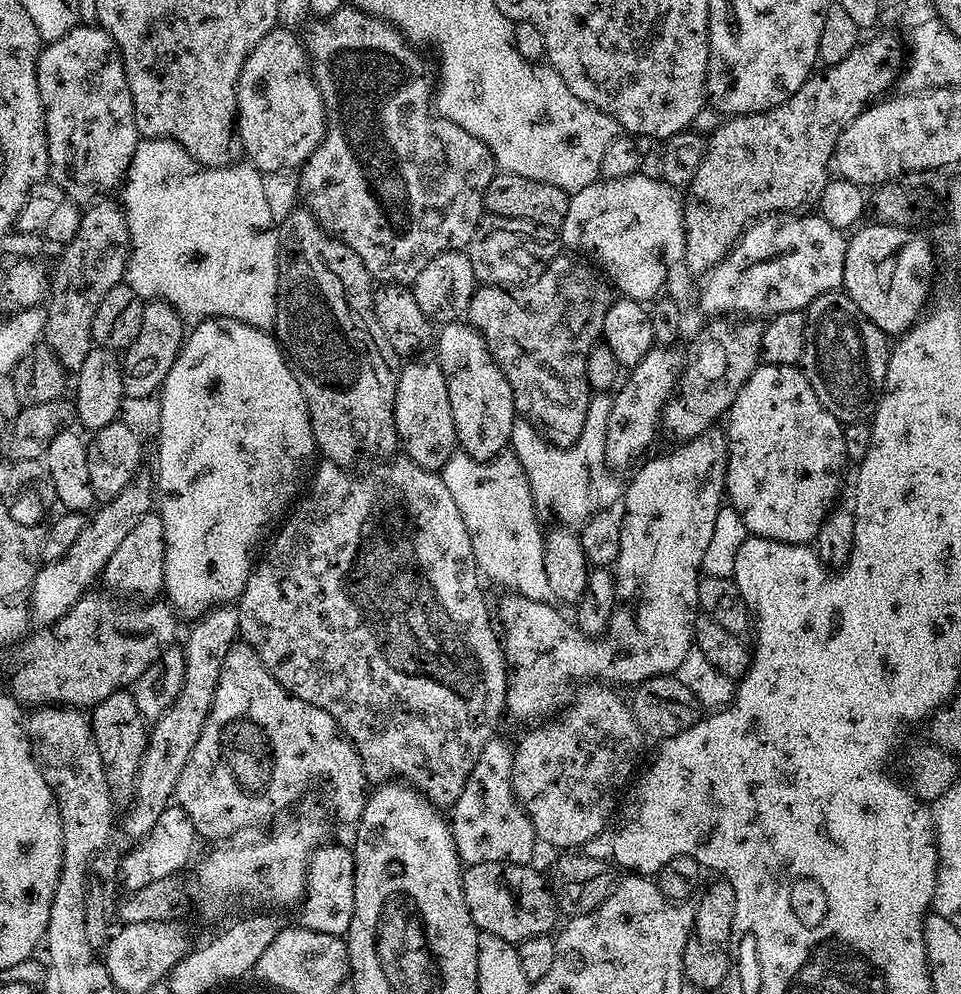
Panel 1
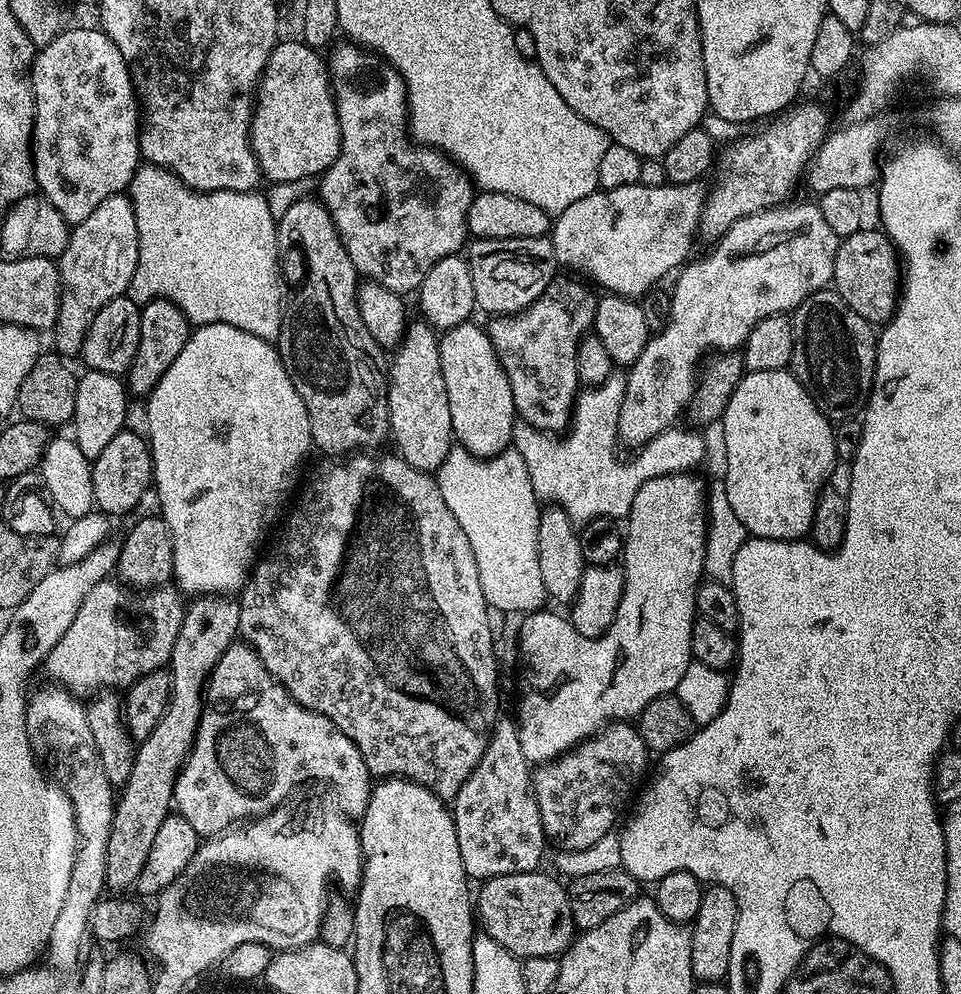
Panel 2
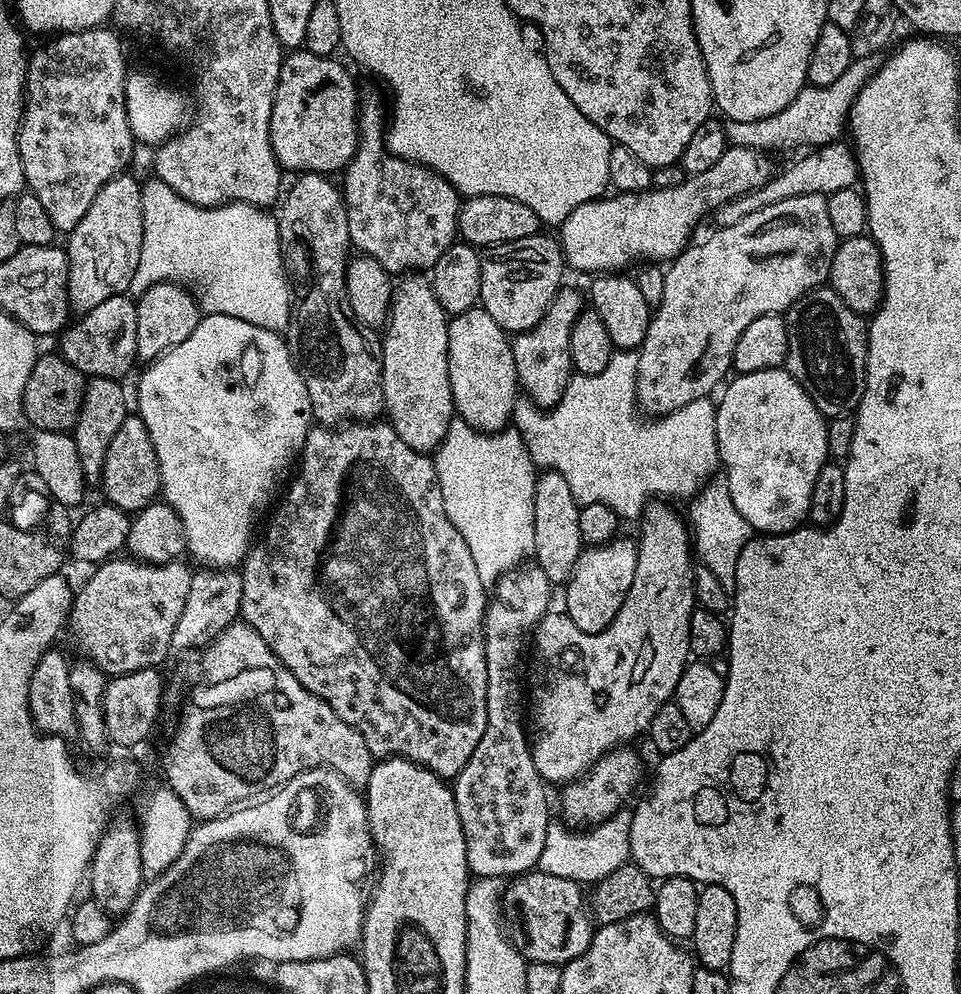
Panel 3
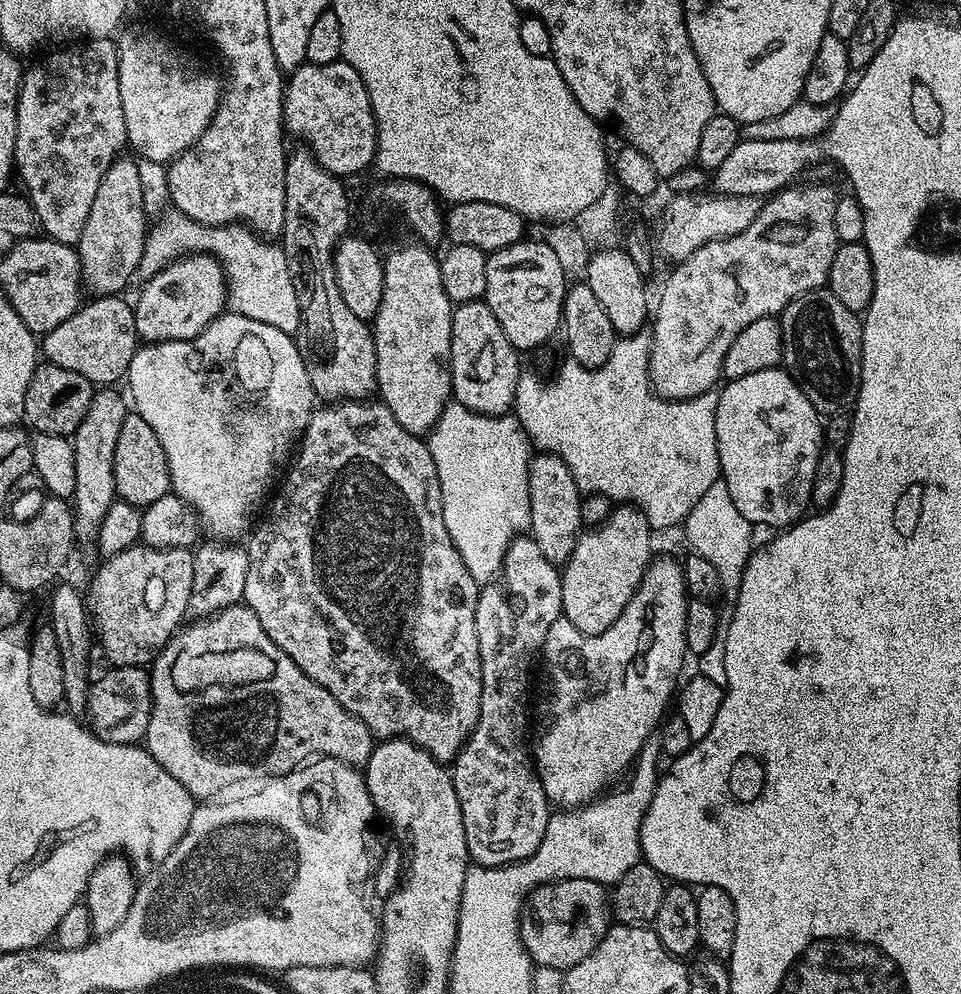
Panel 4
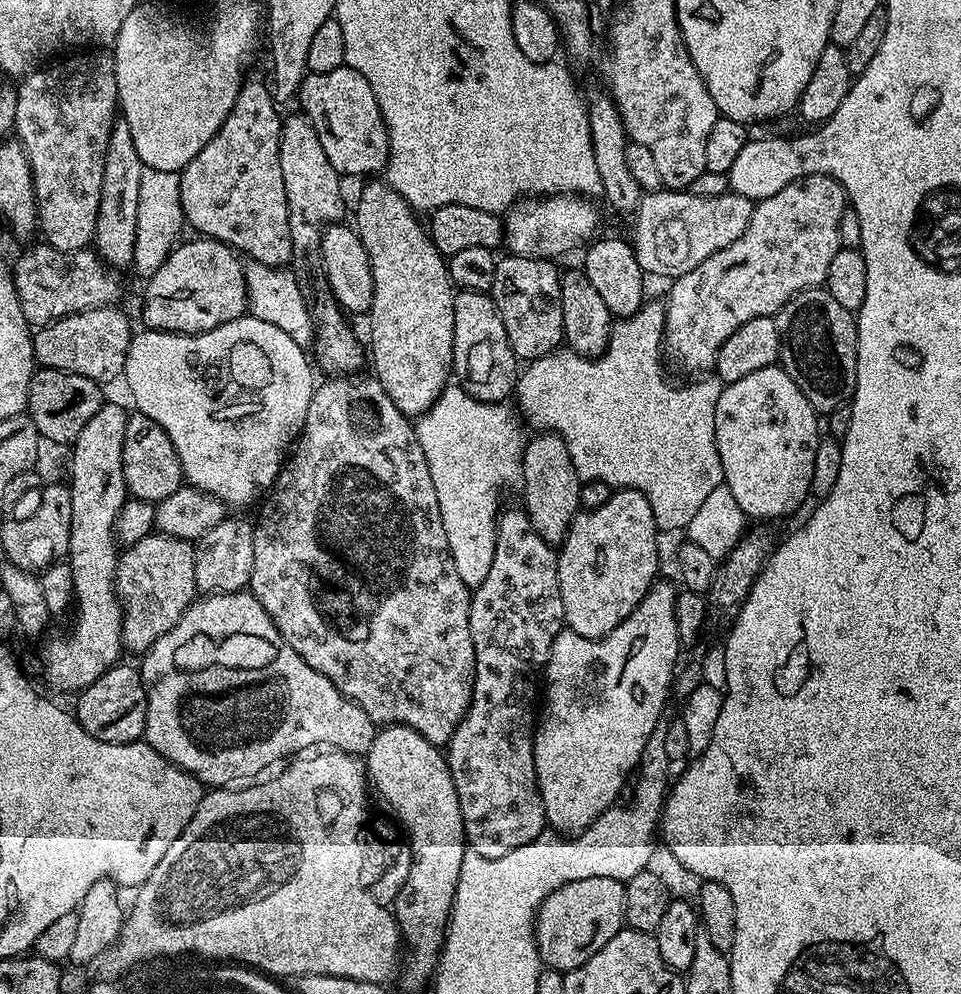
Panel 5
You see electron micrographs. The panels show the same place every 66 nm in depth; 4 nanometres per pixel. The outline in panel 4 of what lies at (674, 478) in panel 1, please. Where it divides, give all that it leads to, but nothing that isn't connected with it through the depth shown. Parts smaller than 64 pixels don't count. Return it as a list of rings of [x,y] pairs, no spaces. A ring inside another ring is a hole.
[[[668,556],[661,560],[659,557],[649,564],[634,598],[626,602],[626,610],[622,610],[619,618],[602,634],[582,634],[563,618],[546,630],[542,661],[544,672],[552,683],[552,697],[548,700],[544,733],[537,738],[536,748],[534,744],[534,767],[540,775],[544,793],[553,805],[575,810],[591,804],[628,763],[631,765],[639,757],[645,740],[653,739],[669,711],[668,699],[671,696],[673,699],[677,691],[684,656],[689,655],[686,646],[686,606],[689,599],[683,563]]]

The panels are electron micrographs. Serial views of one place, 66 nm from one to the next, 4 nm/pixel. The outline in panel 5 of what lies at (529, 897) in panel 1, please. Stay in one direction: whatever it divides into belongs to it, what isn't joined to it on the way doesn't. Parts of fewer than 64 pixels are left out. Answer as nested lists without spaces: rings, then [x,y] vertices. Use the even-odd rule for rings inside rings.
[[[582,878],[554,889],[540,903],[540,911],[536,913],[536,948],[540,952],[541,965],[567,974],[582,966],[582,962],[594,958],[594,954],[598,954],[598,950],[602,950],[602,946],[606,946],[606,942],[625,927],[625,887],[625,881],[614,878]]]

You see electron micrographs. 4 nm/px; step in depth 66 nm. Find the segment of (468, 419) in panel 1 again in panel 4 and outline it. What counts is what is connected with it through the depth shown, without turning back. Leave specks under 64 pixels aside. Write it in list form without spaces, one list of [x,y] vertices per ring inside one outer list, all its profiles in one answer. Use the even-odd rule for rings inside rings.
[[[483,299],[458,304],[452,310],[452,396],[455,403],[487,416],[502,416],[512,408],[522,371],[518,350],[502,334],[498,318]]]

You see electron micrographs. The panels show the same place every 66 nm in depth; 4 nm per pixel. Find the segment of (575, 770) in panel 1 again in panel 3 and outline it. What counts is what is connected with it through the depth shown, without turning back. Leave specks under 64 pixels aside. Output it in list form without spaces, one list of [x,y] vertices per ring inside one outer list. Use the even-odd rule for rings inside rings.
[[[632,746],[611,748],[604,756],[597,758],[595,764],[585,775],[570,780],[559,789],[560,812],[563,823],[573,830],[587,830],[593,824],[611,820],[615,812],[621,811],[628,795],[636,788],[640,780],[640,756]]]

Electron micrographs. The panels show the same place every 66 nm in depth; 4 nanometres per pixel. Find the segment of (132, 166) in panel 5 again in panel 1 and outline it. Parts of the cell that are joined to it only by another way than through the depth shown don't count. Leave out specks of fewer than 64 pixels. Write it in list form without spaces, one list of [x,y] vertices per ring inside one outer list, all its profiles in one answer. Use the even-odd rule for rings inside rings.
[[[100,198],[83,209],[78,226],[78,234],[69,244],[63,245],[56,273],[50,276],[50,291],[46,296],[48,317],[44,320],[42,340],[47,344],[60,365],[69,373],[76,373],[86,362],[86,354],[94,346],[92,327],[94,314],[110,290],[124,279],[128,265],[128,227],[124,210],[112,198]]]

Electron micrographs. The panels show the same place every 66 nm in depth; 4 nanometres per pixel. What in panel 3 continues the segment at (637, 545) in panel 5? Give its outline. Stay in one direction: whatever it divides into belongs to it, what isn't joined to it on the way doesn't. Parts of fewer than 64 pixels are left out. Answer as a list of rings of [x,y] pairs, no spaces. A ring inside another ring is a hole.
[[[617,538],[605,544],[594,544],[585,547],[580,553],[578,562],[574,566],[574,574],[568,579],[564,592],[563,611],[586,634],[598,634],[610,626],[610,622],[618,614],[622,602],[626,598],[626,590],[630,590],[630,582],[634,582],[634,570],[638,566],[638,554],[636,553],[636,540],[623,540]]]

